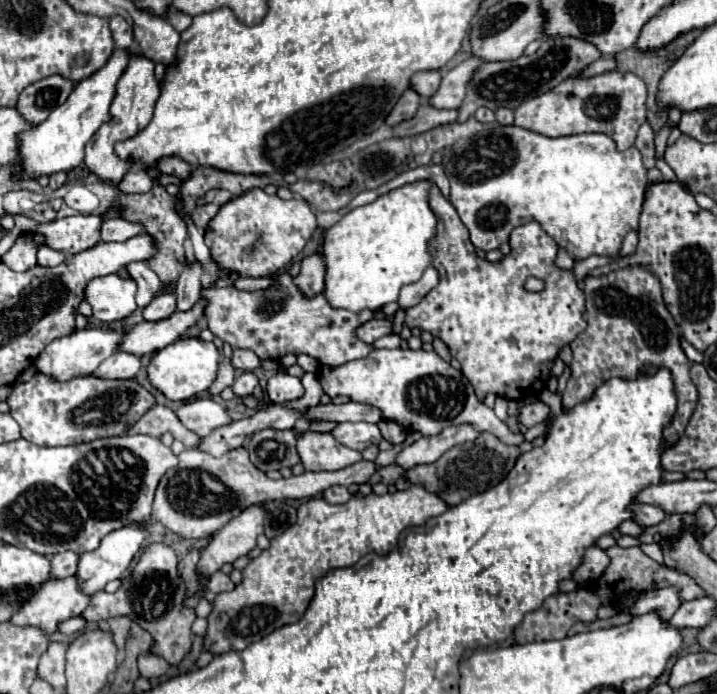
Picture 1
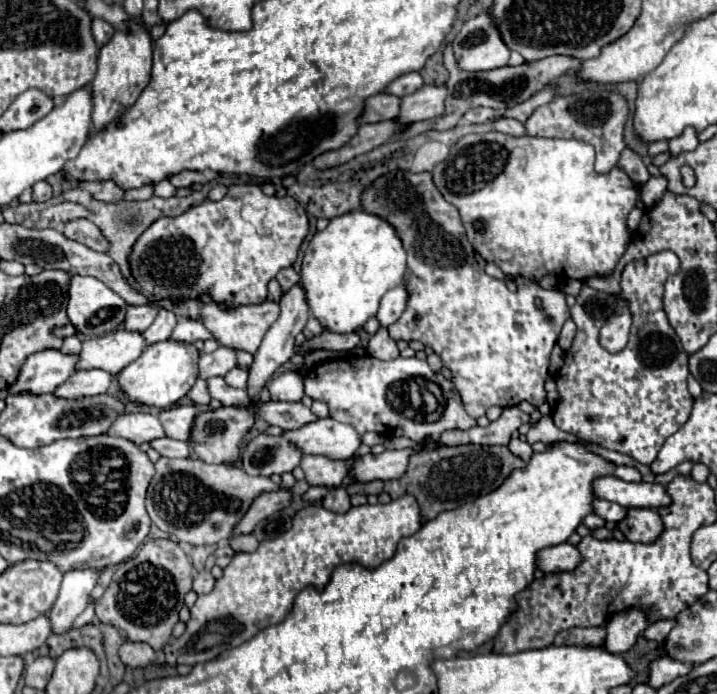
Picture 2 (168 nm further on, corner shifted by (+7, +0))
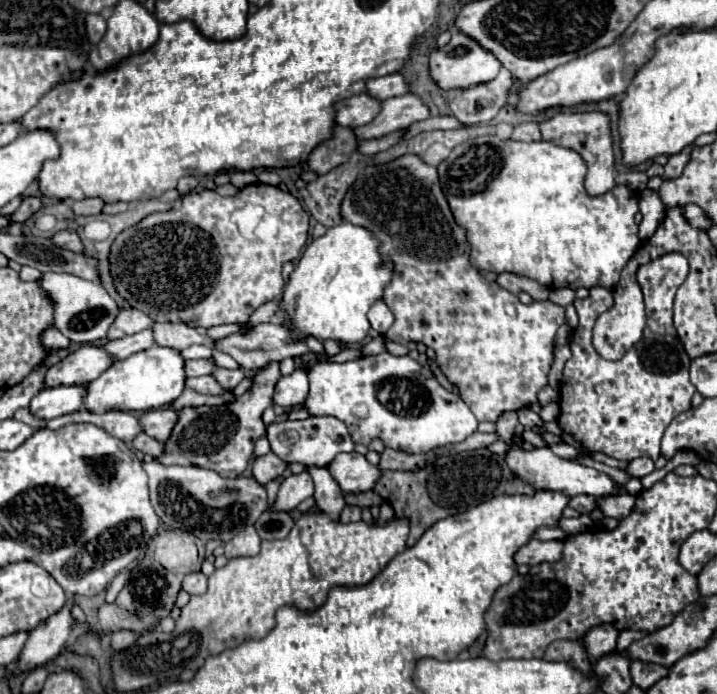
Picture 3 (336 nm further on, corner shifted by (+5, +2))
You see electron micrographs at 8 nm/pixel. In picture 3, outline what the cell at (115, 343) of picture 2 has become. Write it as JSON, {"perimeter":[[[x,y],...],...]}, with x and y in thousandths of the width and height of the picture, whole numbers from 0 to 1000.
{"perimeter":[[[119,496],[63,536],[63,559],[124,553],[158,522],[160,519],[146,507],[144,499]]]}

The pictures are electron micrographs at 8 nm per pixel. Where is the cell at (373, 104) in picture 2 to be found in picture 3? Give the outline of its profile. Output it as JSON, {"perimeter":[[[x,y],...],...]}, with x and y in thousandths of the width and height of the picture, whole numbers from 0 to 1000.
{"perimeter":[[[498,135],[484,144],[467,147],[467,176],[481,184],[498,184],[515,179],[531,156],[531,147],[515,135]]]}

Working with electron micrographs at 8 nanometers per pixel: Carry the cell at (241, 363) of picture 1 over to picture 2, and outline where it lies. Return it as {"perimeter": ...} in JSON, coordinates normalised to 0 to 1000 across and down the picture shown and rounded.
{"perimeter":[[[305,499],[294,510],[280,510],[280,519],[278,519],[280,545],[314,542],[328,527],[331,527],[331,510],[325,501],[314,501],[314,499]]]}

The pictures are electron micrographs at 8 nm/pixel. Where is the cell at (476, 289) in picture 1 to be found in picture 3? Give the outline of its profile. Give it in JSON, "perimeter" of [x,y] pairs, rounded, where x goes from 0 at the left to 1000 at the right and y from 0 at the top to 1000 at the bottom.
{"perimeter":[[[565,222],[559,228],[551,228],[543,236],[529,236],[529,239],[515,239],[509,242],[501,254],[498,254],[498,265],[492,262],[492,268],[487,268],[478,291],[476,291],[476,314],[481,320],[490,320],[495,326],[503,326],[509,331],[515,331],[529,349],[531,349],[531,366],[537,366],[537,372],[543,372],[543,378],[548,378],[548,401],[543,403],[543,412],[537,412],[537,424],[534,424],[534,435],[548,447],[551,464],[545,470],[545,476],[537,481],[537,487],[545,493],[556,493],[562,499],[568,499],[570,493],[590,493],[596,501],[604,501],[609,510],[609,524],[615,530],[615,536],[623,542],[623,548],[640,559],[646,579],[660,591],[662,602],[668,608],[682,605],[690,608],[702,594],[707,591],[724,591],[724,588],[735,588],[741,582],[749,579],[749,568],[757,556],[763,556],[763,539],[766,530],[771,524],[771,504],[774,504],[774,478],[777,473],[788,464],[788,444],[777,441],[766,432],[760,435],[743,435],[743,438],[729,438],[718,424],[702,418],[693,406],[682,406],[679,401],[674,401],[657,380],[654,380],[654,352],[651,352],[651,337],[649,331],[635,320],[626,294],[615,277],[615,265],[609,256],[609,242],[593,236],[584,225],[579,222]]]}

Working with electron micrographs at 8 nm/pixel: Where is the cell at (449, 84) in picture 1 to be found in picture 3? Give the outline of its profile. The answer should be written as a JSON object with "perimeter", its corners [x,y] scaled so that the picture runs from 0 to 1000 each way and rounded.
{"perimeter":[[[565,135],[565,138],[537,144],[531,150],[526,170],[520,170],[520,176],[509,182],[495,184],[492,190],[498,202],[520,202],[562,187],[570,179],[593,170],[598,170],[598,156],[587,147],[587,141],[579,135]]]}

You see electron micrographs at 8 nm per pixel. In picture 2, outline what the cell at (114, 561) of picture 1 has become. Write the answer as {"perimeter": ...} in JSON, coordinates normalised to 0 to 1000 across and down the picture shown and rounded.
{"perimeter":[[[105,818],[91,824],[82,859],[71,876],[71,902],[77,914],[88,914],[99,905],[102,893],[121,876],[130,844],[138,839],[141,821]]]}

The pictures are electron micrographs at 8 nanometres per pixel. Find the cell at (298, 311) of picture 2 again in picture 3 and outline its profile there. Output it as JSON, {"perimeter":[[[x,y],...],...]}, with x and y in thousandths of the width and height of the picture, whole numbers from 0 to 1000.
{"perimeter":[[[381,522],[370,533],[361,533],[353,542],[353,559],[333,571],[322,582],[311,585],[272,585],[255,588],[250,594],[247,611],[238,628],[230,637],[230,654],[219,660],[225,669],[250,669],[250,671],[280,671],[303,677],[311,689],[331,689],[344,674],[356,637],[370,625],[370,611],[364,605],[370,588],[381,582],[381,562],[392,545],[389,524]]]}

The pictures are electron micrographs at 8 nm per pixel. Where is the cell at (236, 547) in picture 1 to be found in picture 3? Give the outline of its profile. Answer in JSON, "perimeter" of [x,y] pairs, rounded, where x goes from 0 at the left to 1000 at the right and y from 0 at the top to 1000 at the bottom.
{"perimeter":[[[425,674],[420,683],[403,686],[403,689],[397,689],[397,692],[392,695],[389,712],[386,712],[386,723],[384,723],[384,735],[403,738],[403,735],[409,735],[414,726],[420,726],[423,720],[434,718],[437,709],[439,709],[437,689],[434,689],[431,677]]]}

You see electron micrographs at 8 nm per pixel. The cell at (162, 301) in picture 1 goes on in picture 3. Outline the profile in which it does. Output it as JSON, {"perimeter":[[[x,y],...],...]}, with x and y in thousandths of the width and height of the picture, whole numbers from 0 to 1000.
{"perimeter":[[[172,444],[158,470],[152,473],[152,481],[149,487],[152,490],[160,490],[160,487],[172,487],[172,484],[180,484],[180,481],[191,481],[202,473],[211,473],[213,470],[213,461],[208,455],[202,455],[197,447],[185,447],[185,444]]]}

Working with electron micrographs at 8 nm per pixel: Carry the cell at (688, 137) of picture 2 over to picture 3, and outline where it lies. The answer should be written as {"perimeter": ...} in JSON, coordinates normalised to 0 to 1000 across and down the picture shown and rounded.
{"perimeter":[[[955,210],[947,222],[939,222],[933,225],[933,233],[927,236],[927,251],[925,251],[925,259],[933,259],[933,256],[947,256],[955,236],[961,233],[961,222],[964,222],[964,213],[967,210]]]}

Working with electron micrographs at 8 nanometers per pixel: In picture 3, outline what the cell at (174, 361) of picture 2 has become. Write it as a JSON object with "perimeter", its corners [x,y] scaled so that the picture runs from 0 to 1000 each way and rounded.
{"perimeter":[[[211,499],[208,504],[183,510],[174,519],[158,522],[141,545],[124,550],[124,568],[119,568],[119,588],[130,597],[146,597],[152,591],[205,594],[211,588],[236,585],[258,559],[255,516],[247,504],[230,499]]]}

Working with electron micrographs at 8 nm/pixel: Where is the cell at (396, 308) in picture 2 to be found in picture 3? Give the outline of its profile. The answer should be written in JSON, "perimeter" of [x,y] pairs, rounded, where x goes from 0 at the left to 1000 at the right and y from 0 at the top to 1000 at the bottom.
{"perimeter":[[[526,432],[526,435],[517,441],[512,458],[515,458],[515,464],[517,464],[517,473],[523,473],[529,481],[537,481],[537,478],[543,476],[543,470],[548,467],[548,461],[551,461],[548,452],[545,452],[545,447],[540,444],[540,438],[537,438],[534,432]]]}

